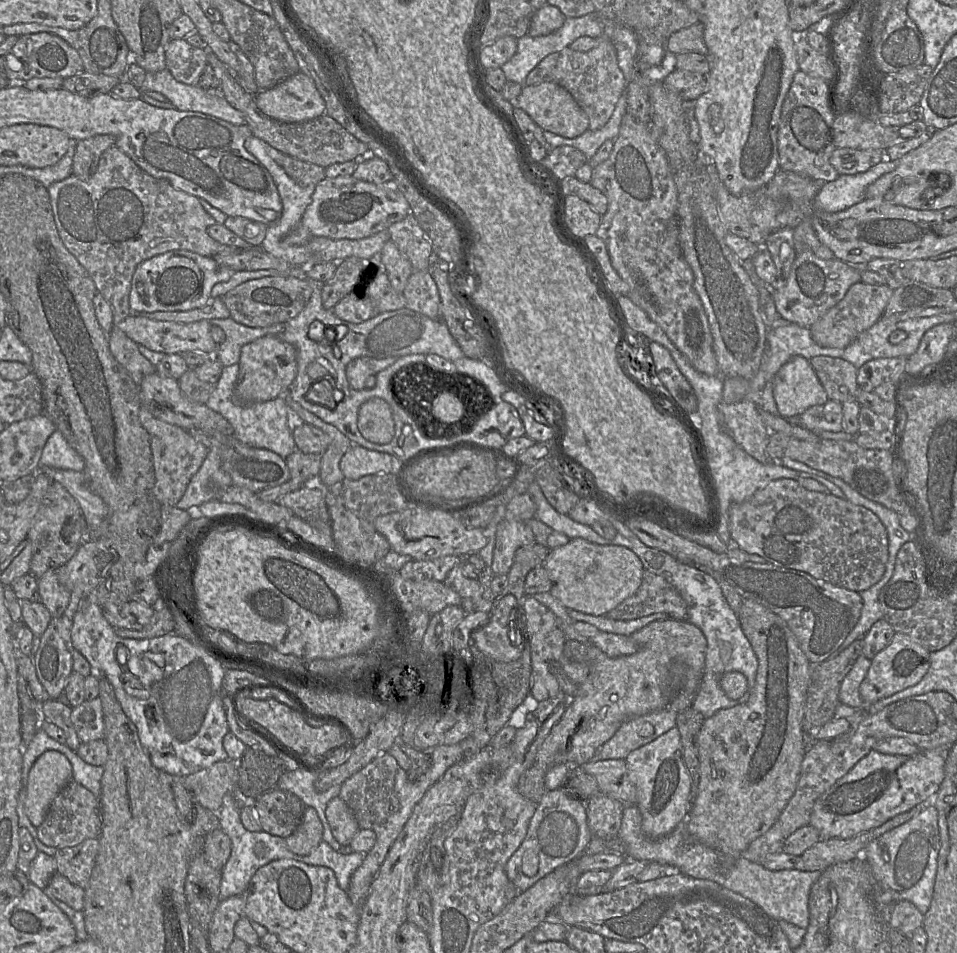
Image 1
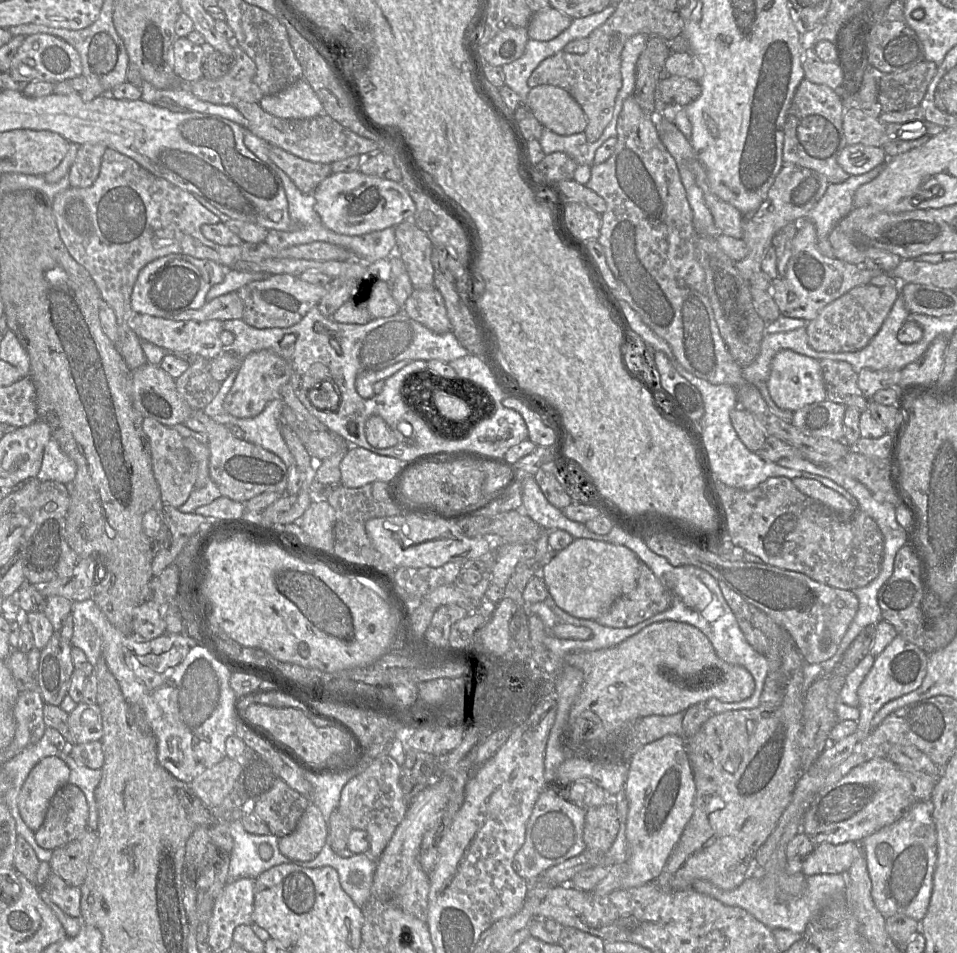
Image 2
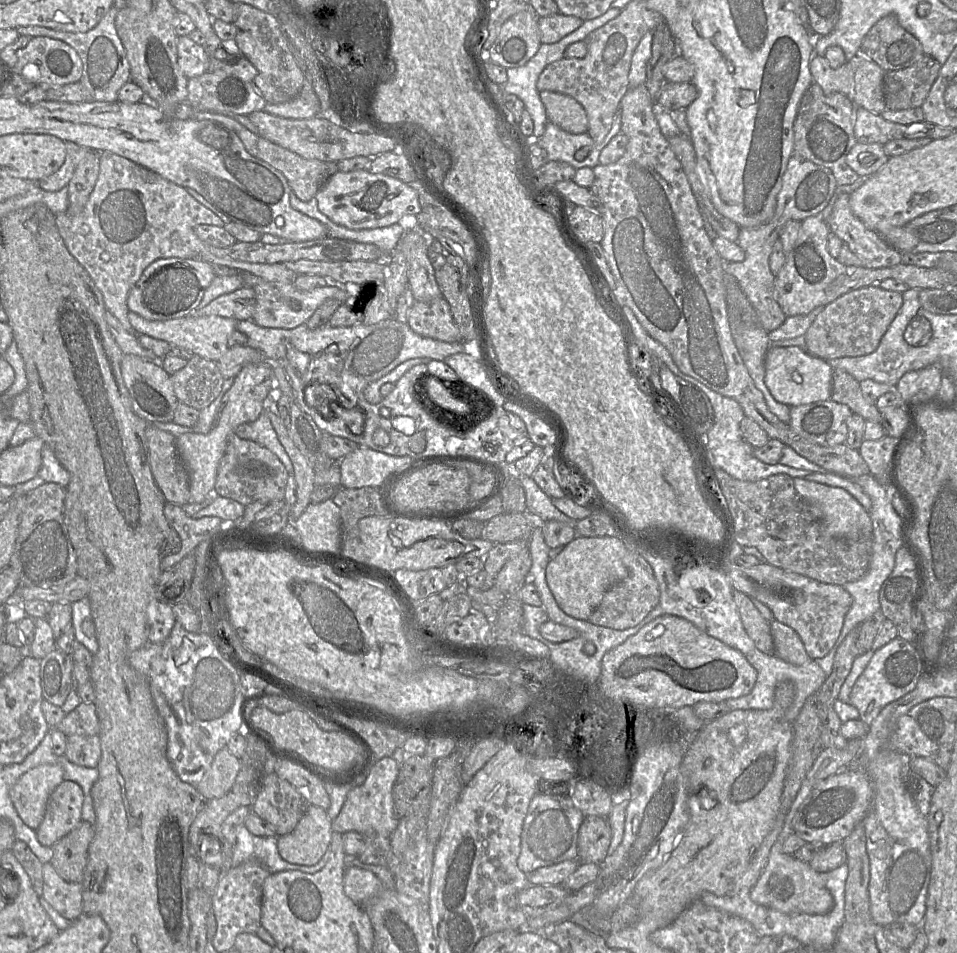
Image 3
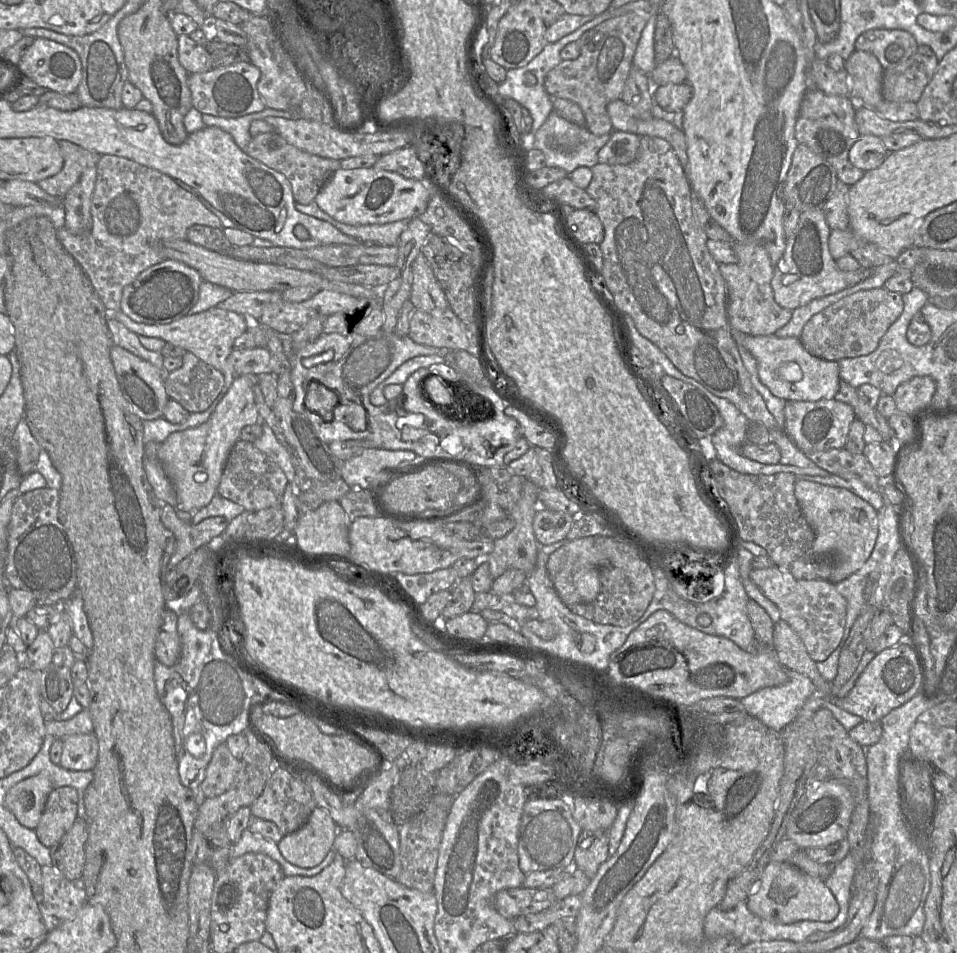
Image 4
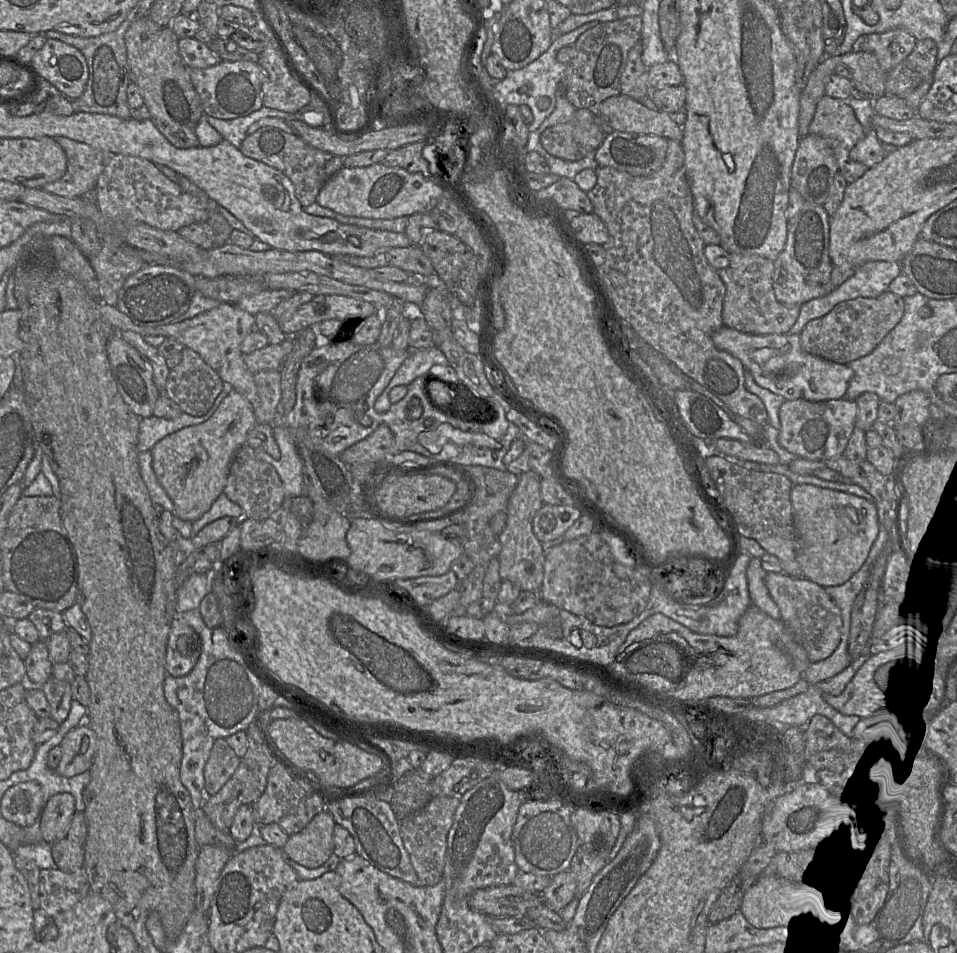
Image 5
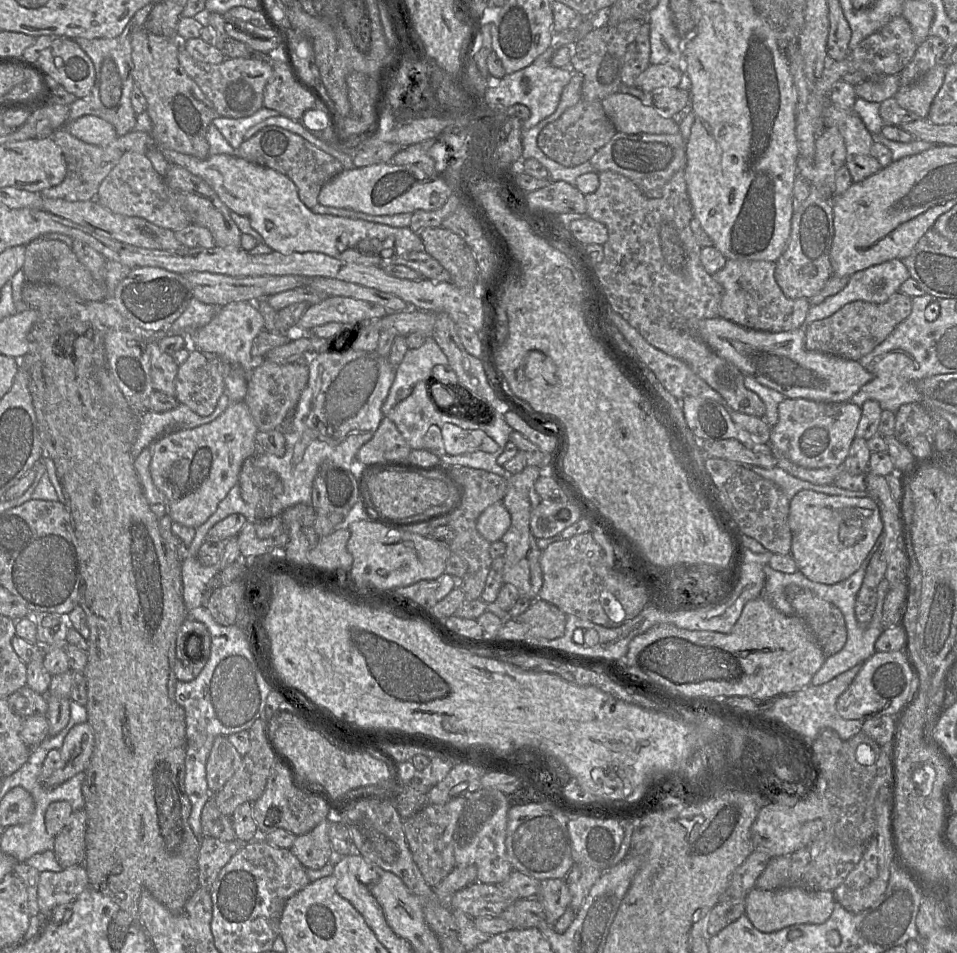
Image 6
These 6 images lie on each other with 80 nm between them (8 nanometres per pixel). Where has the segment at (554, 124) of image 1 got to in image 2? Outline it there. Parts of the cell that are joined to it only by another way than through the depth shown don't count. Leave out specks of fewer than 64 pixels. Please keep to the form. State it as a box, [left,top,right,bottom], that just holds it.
[524,84,587,134]

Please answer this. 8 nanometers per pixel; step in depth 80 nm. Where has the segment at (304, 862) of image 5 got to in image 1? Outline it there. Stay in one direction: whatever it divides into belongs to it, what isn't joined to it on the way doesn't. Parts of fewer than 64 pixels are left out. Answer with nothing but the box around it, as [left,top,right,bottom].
[285,807,323,856]

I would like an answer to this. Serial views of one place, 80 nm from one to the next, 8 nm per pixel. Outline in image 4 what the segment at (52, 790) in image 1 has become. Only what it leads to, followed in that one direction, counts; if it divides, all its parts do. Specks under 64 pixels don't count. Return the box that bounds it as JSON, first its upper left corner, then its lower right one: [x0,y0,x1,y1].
[5,772,53,830]

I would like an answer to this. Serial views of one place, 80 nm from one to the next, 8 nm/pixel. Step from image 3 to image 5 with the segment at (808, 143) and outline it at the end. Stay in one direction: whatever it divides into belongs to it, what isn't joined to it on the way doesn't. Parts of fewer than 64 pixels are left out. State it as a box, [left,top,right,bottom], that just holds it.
[809,95,869,184]

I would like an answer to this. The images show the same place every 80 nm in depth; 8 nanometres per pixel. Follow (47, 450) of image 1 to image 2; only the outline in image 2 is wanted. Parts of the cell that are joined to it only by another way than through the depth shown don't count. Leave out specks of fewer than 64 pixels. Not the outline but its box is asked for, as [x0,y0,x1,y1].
[37,438,76,485]

